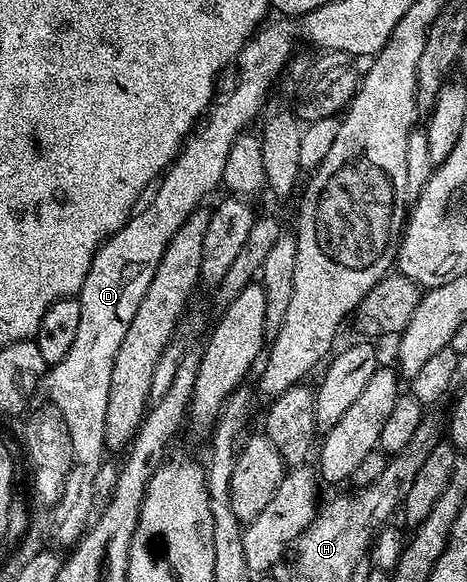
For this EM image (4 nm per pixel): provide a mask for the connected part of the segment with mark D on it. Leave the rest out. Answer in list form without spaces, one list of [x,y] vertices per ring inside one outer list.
[[[280,21],[284,22],[263,25],[243,44],[236,59],[238,71],[234,74],[234,87],[223,94],[221,91],[206,113],[194,123],[182,149],[161,175],[154,199],[131,214],[129,220],[98,247],[88,276],[76,295],[80,303],[76,341],[60,364],[47,369],[41,384],[44,394],[46,390],[45,401],[60,408],[64,414],[72,440],[71,470],[64,484],[62,499],[49,520],[48,538],[51,543],[55,542],[55,547],[73,547],[86,533],[95,513],[94,485],[106,450],[104,415],[108,412],[112,364],[116,364],[120,340],[124,340],[128,324],[132,324],[132,316],[136,316],[136,308],[140,308],[140,300],[144,300],[144,292],[148,292],[148,284],[152,284],[156,264],[160,264],[160,256],[164,256],[168,240],[176,236],[176,228],[180,228],[180,224],[184,224],[184,220],[188,220],[188,216],[205,203],[202,201],[214,189],[222,186],[224,164],[228,161],[228,152],[232,152],[232,144],[249,127],[246,125],[261,115],[271,97],[270,89],[275,89],[287,62],[295,53],[294,30],[289,21]]]

